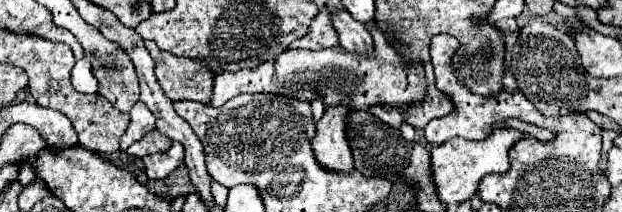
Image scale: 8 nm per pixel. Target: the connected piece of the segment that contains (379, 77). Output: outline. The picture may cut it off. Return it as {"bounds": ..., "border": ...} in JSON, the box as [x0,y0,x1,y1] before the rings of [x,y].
{"bounds":[212,21,426,109],"border":[[[374,21],[368,23],[368,31],[374,39],[372,55],[352,55],[342,47],[320,49],[320,51],[296,49],[296,51],[284,51],[274,59],[260,63],[254,69],[220,73],[216,75],[214,81],[212,107],[222,107],[226,101],[242,93],[274,93],[308,103],[320,97],[324,107],[344,105],[348,109],[364,109],[378,103],[398,107],[422,101],[426,95],[422,65],[414,63],[404,67],[400,63],[398,53],[388,45],[384,33],[378,29]]]}

